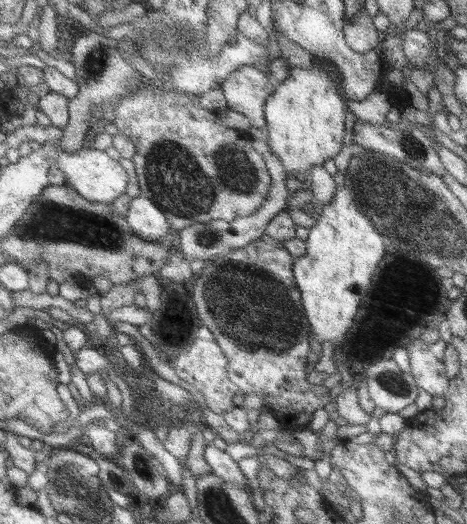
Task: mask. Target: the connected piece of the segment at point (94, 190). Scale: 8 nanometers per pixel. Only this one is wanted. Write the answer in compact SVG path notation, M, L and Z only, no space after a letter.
M95 147L83 148L77 154L69 154L66 151L60 153L57 168L66 176L73 189L76 189L87 200L112 205L127 192L129 186L129 174L121 166L119 160L113 160L107 152L97 150Z

